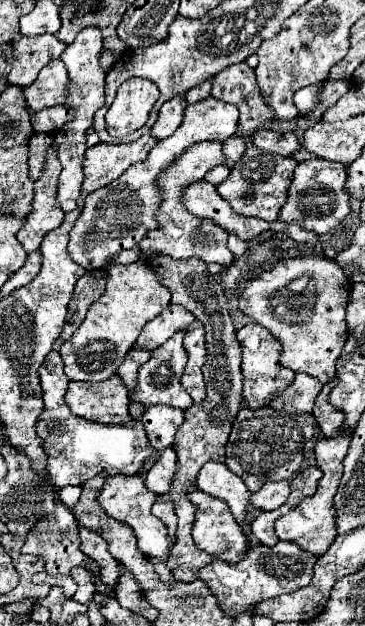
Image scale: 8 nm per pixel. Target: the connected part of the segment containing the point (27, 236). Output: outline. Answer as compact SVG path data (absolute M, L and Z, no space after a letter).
M55 146L47 152L47 162L39 180L35 182L35 208L27 216L27 222L17 232L19 242L23 244L25 252L35 252L41 246L41 240L47 232L55 230L63 222L63 210L59 210L57 200L57 178L61 174L61 164L57 158Z

